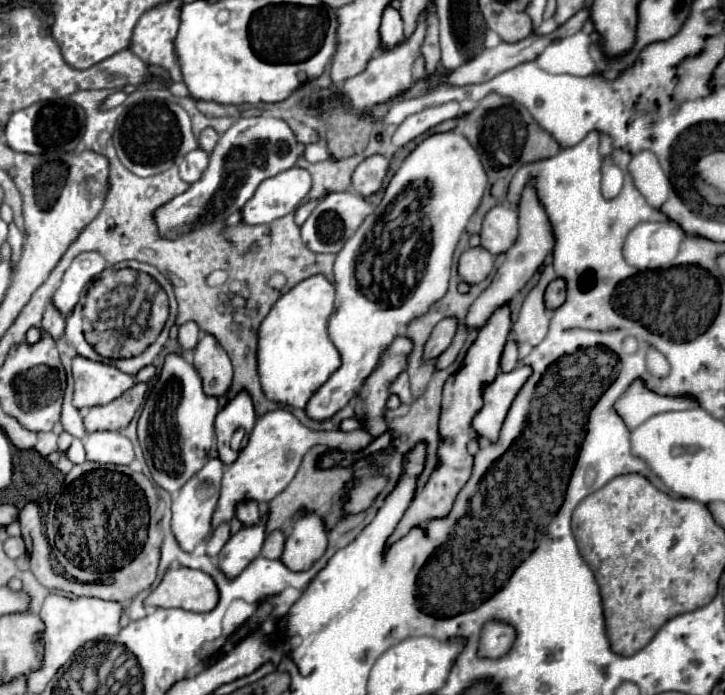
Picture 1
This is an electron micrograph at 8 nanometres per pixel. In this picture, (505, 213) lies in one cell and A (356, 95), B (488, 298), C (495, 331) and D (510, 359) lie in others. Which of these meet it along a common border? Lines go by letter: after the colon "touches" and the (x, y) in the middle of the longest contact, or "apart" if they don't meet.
A: apart
B: touches (517, 228)
C: apart
D: apart

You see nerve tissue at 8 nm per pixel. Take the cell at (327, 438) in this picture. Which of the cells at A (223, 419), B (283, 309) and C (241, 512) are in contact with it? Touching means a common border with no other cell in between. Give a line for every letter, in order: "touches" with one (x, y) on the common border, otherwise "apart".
A: touches (234, 460)
B: touches (287, 407)
C: touches (245, 499)

